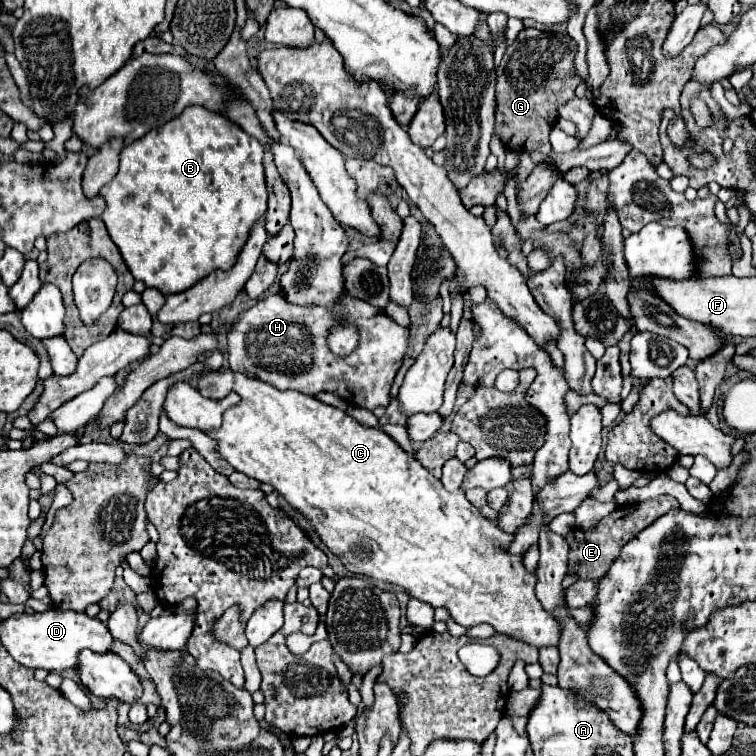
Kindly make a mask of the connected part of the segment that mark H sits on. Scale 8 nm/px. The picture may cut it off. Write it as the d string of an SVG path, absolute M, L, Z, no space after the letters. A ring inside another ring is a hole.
M270 294L250 310L240 312L228 328L230 370L264 380L278 390L292 388L310 396L316 396L320 390L334 392L366 410L388 406L390 386L404 362L406 350L406 328L398 326L390 316L372 304L348 294L342 296L336 310L326 310L322 306L296 306L282 294ZM334 312L346 312L344 320L354 324L360 332L358 348L346 358L334 356L326 346L326 336L338 320Z

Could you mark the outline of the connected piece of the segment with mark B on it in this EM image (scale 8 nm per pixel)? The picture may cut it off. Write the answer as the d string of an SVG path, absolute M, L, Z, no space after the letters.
M188 106L182 116L166 122L164 126L158 128L158 132L152 130L146 136L142 136L140 140L134 140L132 144L126 144L124 150L120 152L120 170L118 170L118 174L112 178L112 182L108 182L100 190L100 194L106 200L106 210L102 212L102 220L108 228L108 234L112 238L112 242L118 246L130 274L134 276L134 280L142 280L146 284L146 288L156 288L162 294L178 294L178 292L194 286L194 282L206 278L214 270L230 270L236 264L238 254L240 254L242 246L246 244L246 240L250 236L250 228L254 226L254 222L262 220L264 214L266 214L268 192L266 192L262 156L264 156L264 148L256 138L248 136L238 124L234 124L226 116L210 112L204 106Z

